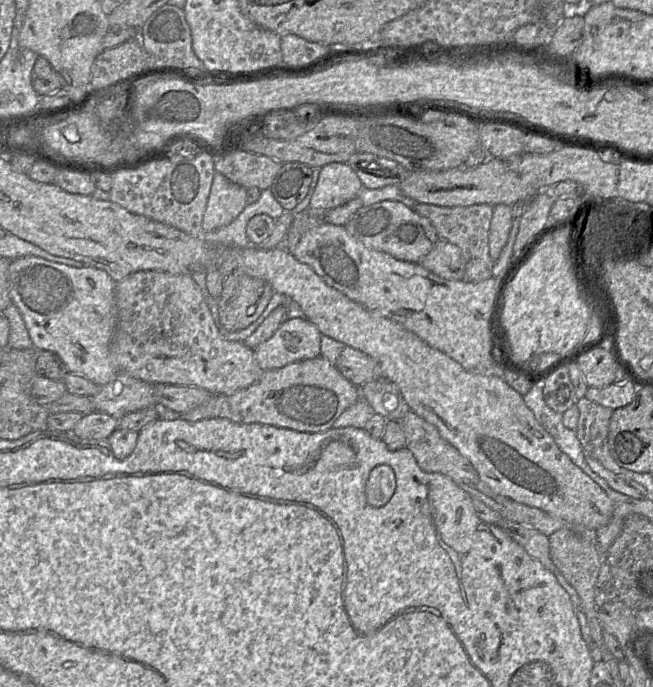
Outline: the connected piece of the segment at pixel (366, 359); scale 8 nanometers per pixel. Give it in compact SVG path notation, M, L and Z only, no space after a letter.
M345 346L335 362L343 377L357 387L381 377L378 363L366 353L350 346Z

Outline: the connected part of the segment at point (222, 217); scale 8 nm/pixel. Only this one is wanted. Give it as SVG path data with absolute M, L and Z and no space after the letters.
M215 172L202 219L202 231L216 230L231 223L247 205L246 190Z

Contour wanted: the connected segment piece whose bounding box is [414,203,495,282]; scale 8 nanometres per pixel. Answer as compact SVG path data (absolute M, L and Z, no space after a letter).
M417 203L414 210L431 221L440 239L446 239L460 247L465 258L464 281L480 282L493 276L495 262L490 256L489 232L494 206L478 204L472 206L443 207Z

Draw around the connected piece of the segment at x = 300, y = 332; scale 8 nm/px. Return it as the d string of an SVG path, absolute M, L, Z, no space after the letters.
M303 318L285 321L266 341L253 349L258 365L265 371L320 356L321 333Z

